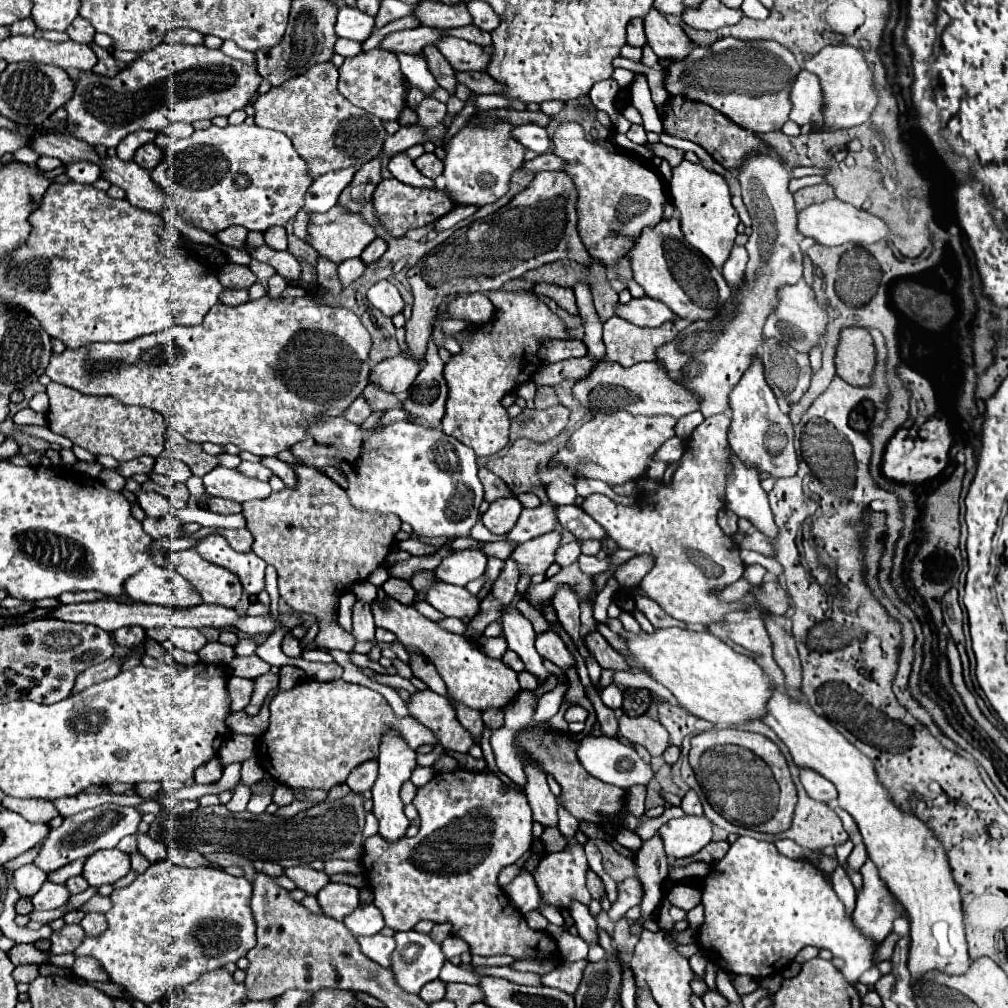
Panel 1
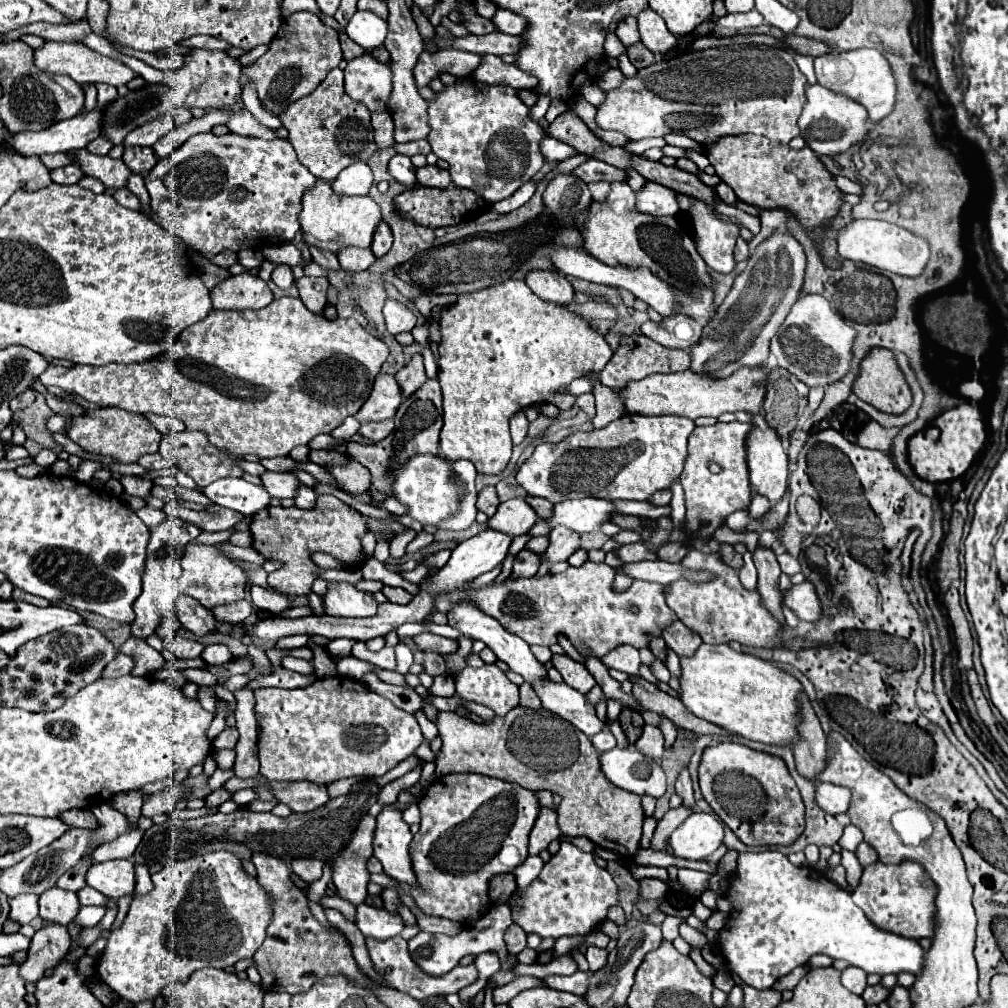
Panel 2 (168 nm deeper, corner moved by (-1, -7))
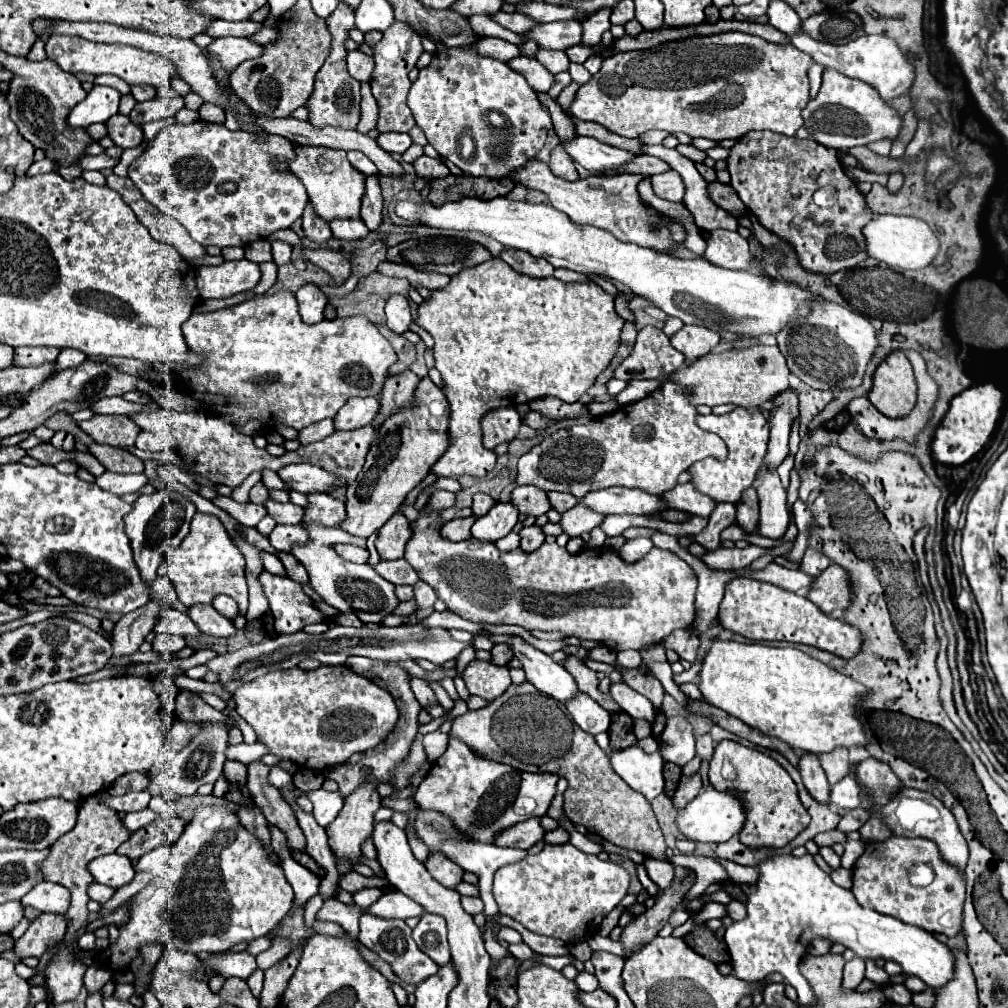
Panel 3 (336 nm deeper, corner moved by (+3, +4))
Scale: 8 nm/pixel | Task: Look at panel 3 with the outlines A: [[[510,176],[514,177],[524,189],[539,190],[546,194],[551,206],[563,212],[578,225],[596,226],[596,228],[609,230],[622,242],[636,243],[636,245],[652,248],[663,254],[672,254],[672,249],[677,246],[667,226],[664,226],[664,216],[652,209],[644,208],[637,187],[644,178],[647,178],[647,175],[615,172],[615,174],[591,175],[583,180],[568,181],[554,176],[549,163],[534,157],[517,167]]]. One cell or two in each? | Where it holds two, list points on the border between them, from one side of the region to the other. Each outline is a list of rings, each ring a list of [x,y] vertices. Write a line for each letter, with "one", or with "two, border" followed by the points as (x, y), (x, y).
A: one

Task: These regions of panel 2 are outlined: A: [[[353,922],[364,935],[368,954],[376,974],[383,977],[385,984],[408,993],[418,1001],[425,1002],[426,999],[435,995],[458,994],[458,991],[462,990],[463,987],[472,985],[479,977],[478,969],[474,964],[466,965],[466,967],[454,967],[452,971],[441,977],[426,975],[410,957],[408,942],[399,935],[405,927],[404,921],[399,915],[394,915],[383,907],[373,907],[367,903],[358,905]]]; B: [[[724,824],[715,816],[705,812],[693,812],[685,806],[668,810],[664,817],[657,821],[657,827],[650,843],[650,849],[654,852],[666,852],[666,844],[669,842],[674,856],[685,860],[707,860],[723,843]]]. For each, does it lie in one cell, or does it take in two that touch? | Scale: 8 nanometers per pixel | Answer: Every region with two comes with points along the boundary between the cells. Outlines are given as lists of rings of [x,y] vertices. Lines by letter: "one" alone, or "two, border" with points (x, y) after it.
A: two, border (398, 934), (385, 940), (371, 937), (365, 938)
B: two, border (693, 812), (670, 834), (669, 841)

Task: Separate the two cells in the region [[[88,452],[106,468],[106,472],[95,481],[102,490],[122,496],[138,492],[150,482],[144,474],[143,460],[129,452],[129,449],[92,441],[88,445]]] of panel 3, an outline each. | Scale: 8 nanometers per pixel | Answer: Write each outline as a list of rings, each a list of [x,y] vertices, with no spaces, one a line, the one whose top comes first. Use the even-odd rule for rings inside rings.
[[[92,441],[88,445],[88,452],[92,454],[106,471],[115,474],[138,474],[144,473],[143,460],[137,458],[129,449],[117,448]]]
[[[104,472],[99,478],[96,478],[95,483],[102,490],[122,496],[122,494],[129,494],[138,492],[138,489],[146,485],[150,481],[146,474],[115,474],[112,472]]]

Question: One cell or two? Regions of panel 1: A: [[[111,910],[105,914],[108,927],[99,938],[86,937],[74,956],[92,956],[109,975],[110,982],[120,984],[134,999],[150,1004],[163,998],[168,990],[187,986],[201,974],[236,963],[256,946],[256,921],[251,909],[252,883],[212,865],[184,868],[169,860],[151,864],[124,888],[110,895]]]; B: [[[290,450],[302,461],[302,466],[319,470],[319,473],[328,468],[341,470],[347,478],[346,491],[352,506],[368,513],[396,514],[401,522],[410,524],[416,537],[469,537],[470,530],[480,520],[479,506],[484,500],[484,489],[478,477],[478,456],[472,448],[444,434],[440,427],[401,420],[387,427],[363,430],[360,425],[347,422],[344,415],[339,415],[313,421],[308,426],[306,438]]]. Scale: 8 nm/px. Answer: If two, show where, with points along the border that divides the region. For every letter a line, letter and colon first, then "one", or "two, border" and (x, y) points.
A: one
B: one

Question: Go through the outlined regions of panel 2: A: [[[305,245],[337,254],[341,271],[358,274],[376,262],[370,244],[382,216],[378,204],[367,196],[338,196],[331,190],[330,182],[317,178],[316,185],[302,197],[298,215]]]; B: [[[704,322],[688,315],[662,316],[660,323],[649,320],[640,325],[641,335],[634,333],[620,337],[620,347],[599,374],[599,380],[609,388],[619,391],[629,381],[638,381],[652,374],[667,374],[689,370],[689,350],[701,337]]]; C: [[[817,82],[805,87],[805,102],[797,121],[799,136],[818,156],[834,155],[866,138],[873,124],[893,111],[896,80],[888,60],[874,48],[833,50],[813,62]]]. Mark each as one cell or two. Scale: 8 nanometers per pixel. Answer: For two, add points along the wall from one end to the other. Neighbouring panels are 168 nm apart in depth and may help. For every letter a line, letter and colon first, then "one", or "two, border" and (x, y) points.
A: two, border (368, 248), (347, 247), (337, 254)
B: two, border (642, 334), (663, 346), (680, 348), (688, 352)
C: two, border (816, 82), (833, 92), (841, 92), (854, 100), (864, 109), (867, 120), (872, 124)

